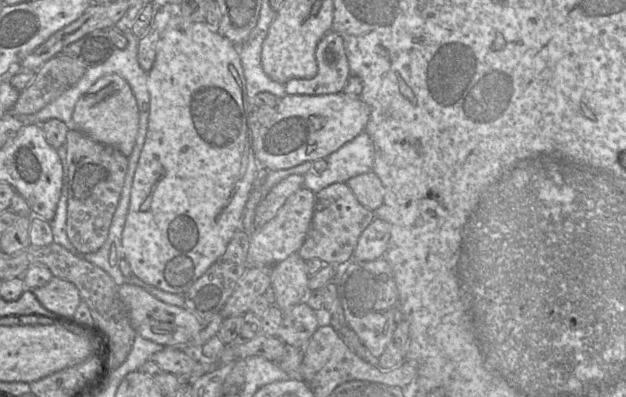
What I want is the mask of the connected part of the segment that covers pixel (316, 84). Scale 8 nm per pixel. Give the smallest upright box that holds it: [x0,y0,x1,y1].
[286,31,351,95]

